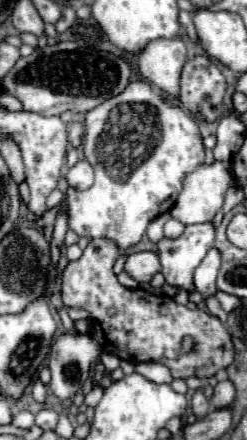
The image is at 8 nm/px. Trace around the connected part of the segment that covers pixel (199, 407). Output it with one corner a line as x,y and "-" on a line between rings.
197,390
195,394
193,394
193,400
191,400
191,408
193,408
193,414
197,416
197,420
203,420
205,416
207,416
207,412
209,412
209,400
203,396
203,392
201,390

